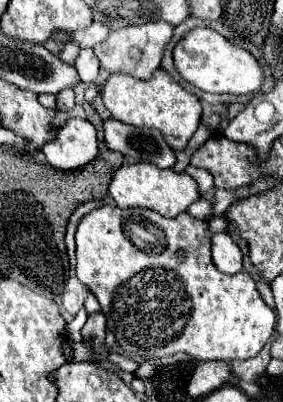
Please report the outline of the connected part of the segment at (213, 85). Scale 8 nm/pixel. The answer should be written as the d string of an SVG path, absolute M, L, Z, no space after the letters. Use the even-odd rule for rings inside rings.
M211 28L189 30L173 48L173 62L177 72L193 86L215 94L251 94L259 92L263 70L259 62L243 48L231 44L225 36Z

